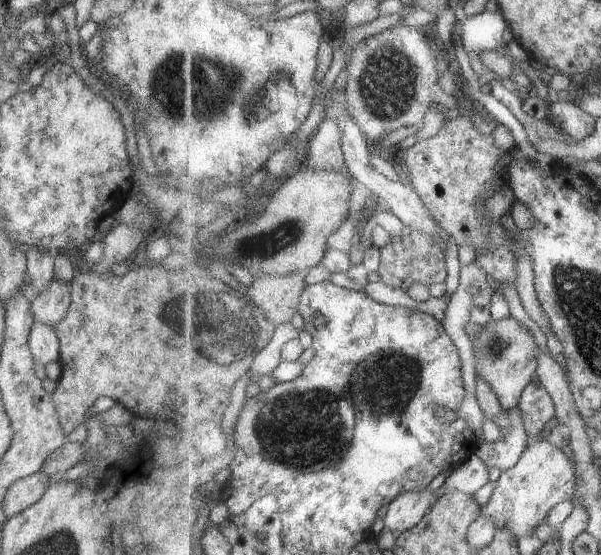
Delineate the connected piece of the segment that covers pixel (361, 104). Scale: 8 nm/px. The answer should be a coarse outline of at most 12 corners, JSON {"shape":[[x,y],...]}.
{"shape":[[417,27],[362,41],[345,99],[366,141],[420,125],[437,62]]}

